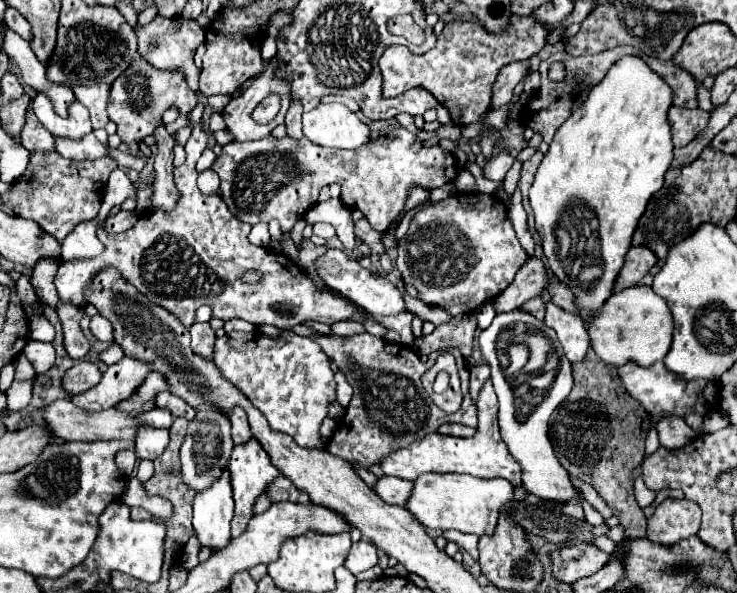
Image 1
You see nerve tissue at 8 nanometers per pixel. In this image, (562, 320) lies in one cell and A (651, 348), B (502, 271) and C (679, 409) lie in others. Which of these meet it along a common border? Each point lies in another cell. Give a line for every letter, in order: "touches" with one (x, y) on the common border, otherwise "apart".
A: touches (588, 335)
B: apart
C: apart

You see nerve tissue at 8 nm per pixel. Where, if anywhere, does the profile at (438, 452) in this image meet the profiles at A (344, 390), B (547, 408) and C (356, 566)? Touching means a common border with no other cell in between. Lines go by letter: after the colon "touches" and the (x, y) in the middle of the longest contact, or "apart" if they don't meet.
A: apart
B: touches (500, 433)
C: apart

